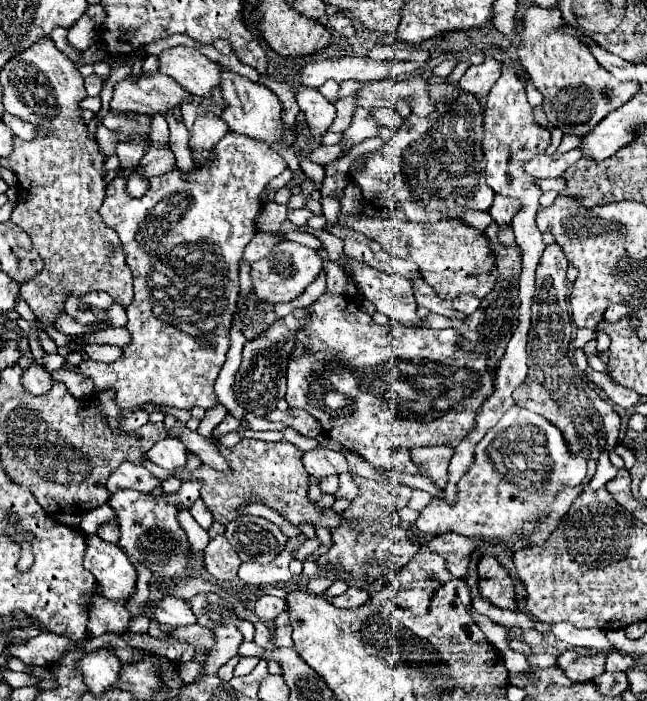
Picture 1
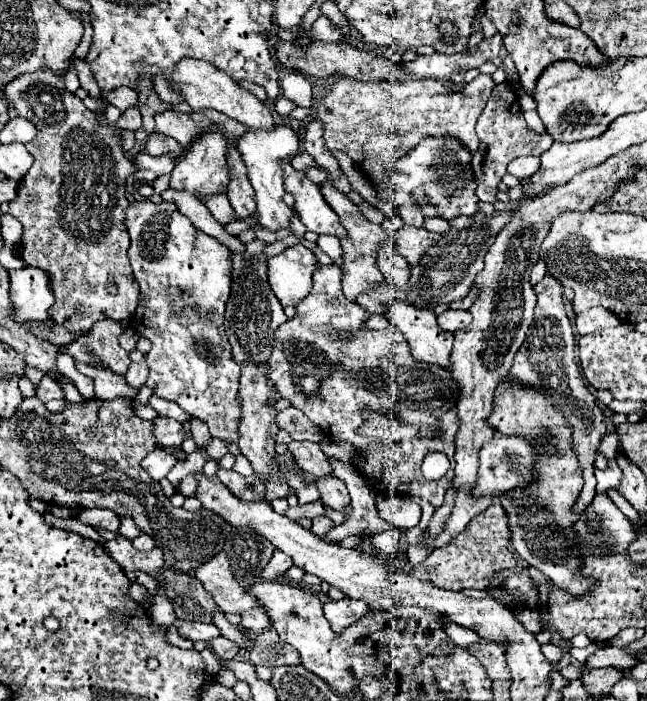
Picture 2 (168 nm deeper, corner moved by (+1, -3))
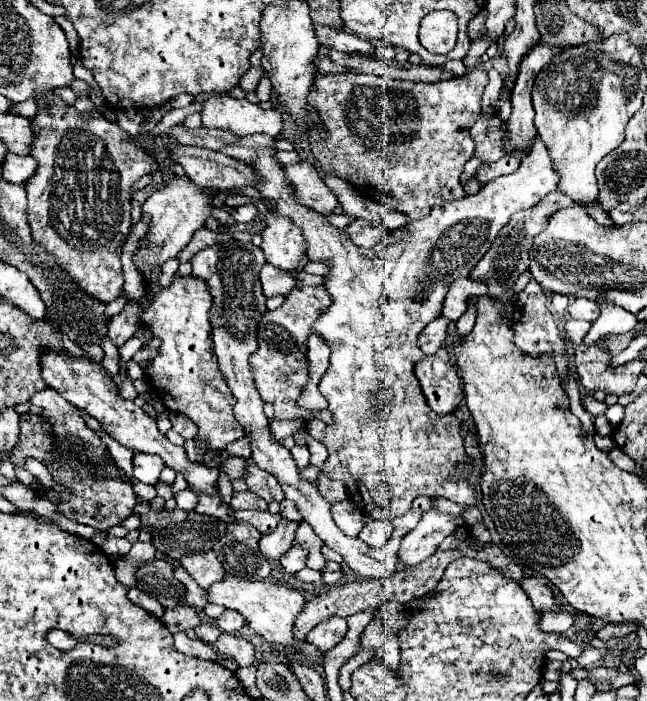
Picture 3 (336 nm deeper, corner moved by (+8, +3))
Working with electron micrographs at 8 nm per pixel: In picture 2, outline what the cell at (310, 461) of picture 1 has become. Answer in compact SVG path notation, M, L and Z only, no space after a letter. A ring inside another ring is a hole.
M337 477L319 479L317 487L319 487L319 493L321 493L323 505L327 505L327 507L331 507L335 511L343 511L343 509L349 507L351 499L349 499L347 487L345 487L345 483L341 479L337 479Z

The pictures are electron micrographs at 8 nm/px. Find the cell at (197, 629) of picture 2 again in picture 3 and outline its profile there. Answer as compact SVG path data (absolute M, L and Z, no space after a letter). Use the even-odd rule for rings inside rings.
M200 623L200 625L194 627L194 629L196 629L198 639L202 639L202 641L206 641L206 643L214 643L214 641L218 639L218 635L220 635L220 629L218 629L216 625L212 625L212 623Z

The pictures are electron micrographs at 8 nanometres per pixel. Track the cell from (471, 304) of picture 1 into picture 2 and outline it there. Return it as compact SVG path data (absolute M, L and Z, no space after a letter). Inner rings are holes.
M447 309L443 311L441 315L437 315L437 323L443 331L459 331L459 329L465 329L469 323L471 323L471 313L469 311L453 311L453 309Z

